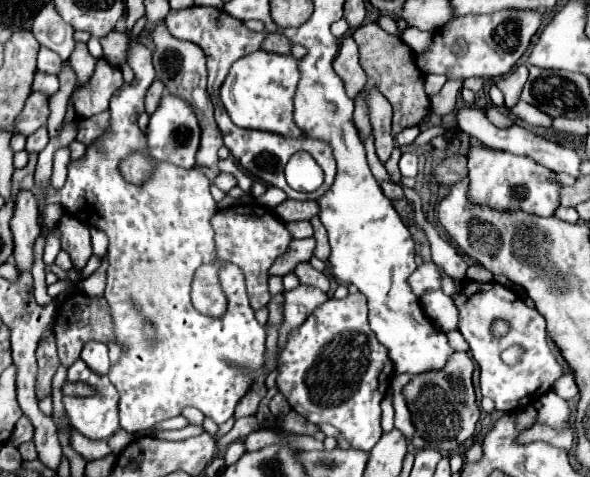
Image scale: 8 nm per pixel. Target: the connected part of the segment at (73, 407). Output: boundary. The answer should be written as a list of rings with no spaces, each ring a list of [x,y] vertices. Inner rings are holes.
[[[81,358],[69,368],[69,374],[67,374],[67,380],[69,382],[87,382],[91,386],[95,386],[99,392],[91,398],[77,398],[77,396],[63,396],[63,406],[65,406],[65,412],[67,412],[67,418],[71,422],[71,426],[83,434],[85,438],[89,440],[109,440],[111,436],[115,436],[121,426],[119,426],[119,416],[117,416],[117,406],[119,406],[119,394],[117,394],[117,388],[109,382],[107,376],[101,376],[101,374],[95,374]]]

